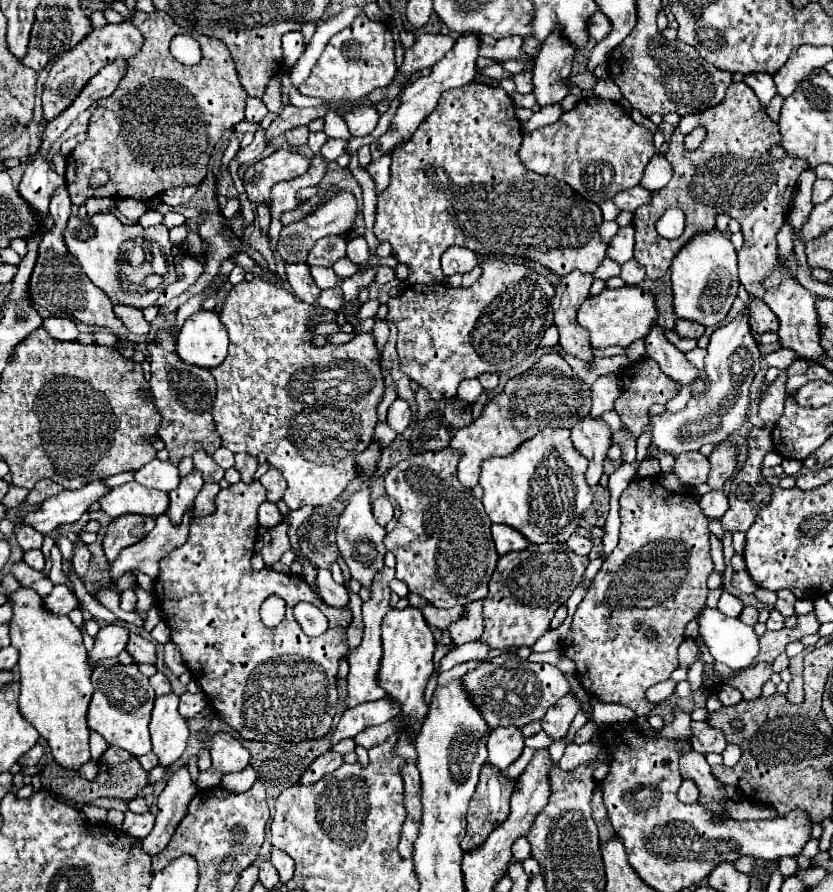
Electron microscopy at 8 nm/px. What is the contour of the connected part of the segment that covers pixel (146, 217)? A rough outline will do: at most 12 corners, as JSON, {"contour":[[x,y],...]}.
{"contour":[[146,211],[140,217],[142,227],[162,223],[162,213]]}

